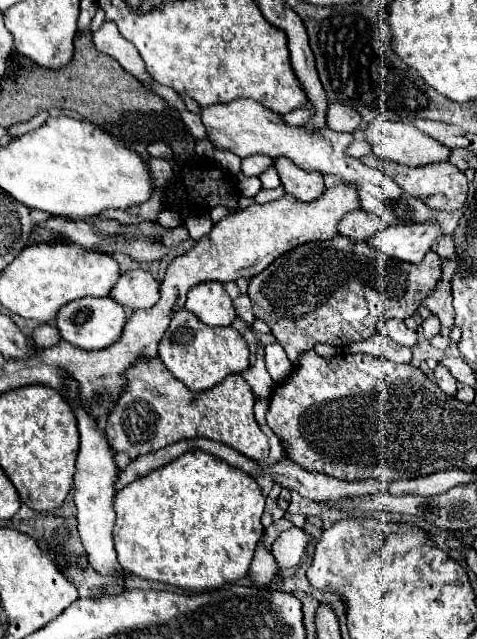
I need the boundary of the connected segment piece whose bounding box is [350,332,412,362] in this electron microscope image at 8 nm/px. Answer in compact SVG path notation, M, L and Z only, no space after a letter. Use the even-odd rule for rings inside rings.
M374 334L370 336L370 340L362 340L362 342L354 342L350 346L350 352L362 352L362 354L372 354L378 358L386 358L392 362L410 362L412 358L412 350L404 348L396 342L392 342L388 336L384 334Z

